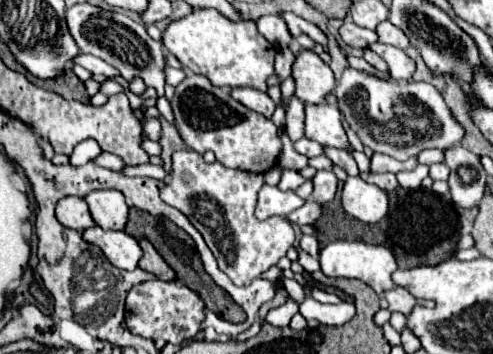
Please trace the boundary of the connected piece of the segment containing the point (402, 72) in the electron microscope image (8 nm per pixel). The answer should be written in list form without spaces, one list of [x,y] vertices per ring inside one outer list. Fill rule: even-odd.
[[[384,43],[368,45],[368,49],[374,49],[388,63],[388,67],[392,69],[394,79],[410,79],[414,75],[416,63],[402,49],[396,49],[396,47],[384,45]]]

